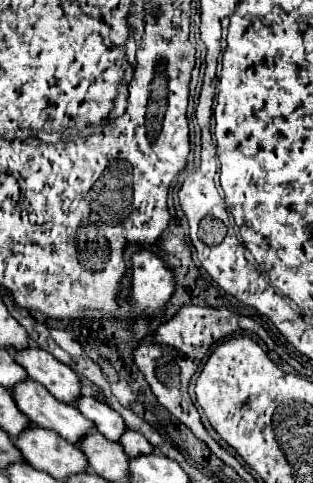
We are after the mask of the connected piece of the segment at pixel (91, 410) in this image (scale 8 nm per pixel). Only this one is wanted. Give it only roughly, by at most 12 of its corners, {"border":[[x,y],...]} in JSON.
{"border":[[82,395],[78,409],[110,441],[128,429],[106,403]]}

